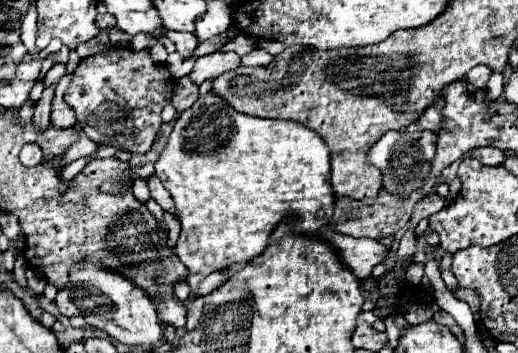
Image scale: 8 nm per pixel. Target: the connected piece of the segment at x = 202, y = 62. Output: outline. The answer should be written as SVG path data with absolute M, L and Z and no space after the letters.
M216 51L216 53L210 53L210 55L198 57L190 77L192 77L192 81L196 81L200 85L202 81L218 77L224 71L236 69L240 65L240 59L242 57L238 53L232 53L232 51Z

